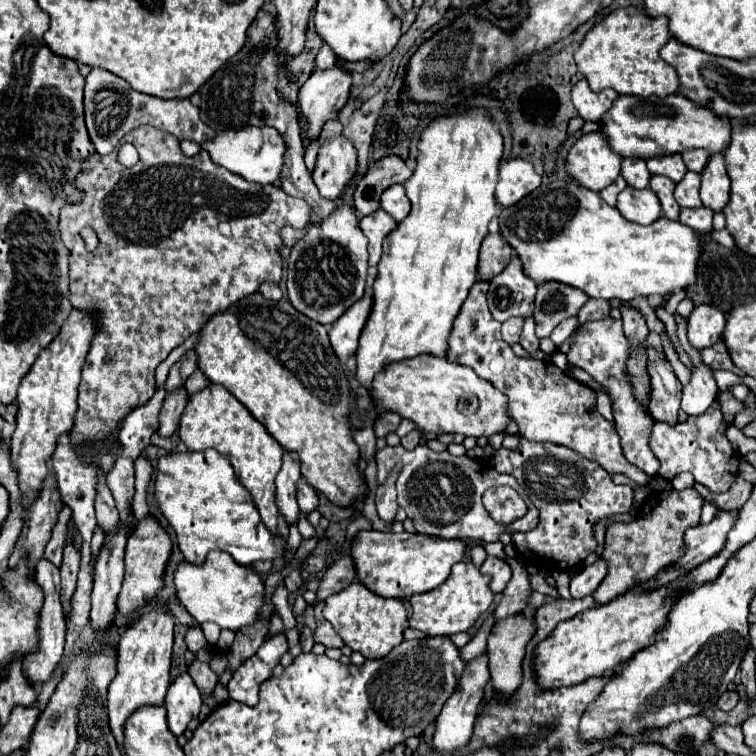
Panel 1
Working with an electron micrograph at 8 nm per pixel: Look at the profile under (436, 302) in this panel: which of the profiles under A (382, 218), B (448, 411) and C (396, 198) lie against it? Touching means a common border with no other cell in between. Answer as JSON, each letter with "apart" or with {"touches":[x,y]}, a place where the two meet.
{"A":{"touches":[383,241]},"B":{"touches":[402,359]},"C":{"touches":[408,201]}}

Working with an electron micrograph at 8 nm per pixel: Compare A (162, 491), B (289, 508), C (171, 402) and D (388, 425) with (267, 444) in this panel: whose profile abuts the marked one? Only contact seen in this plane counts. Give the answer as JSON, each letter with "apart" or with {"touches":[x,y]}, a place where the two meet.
{"A":{"touches":[240,483]},"B":{"touches":[274,485]},"C":{"touches":[181,413]},"D":"apart"}

